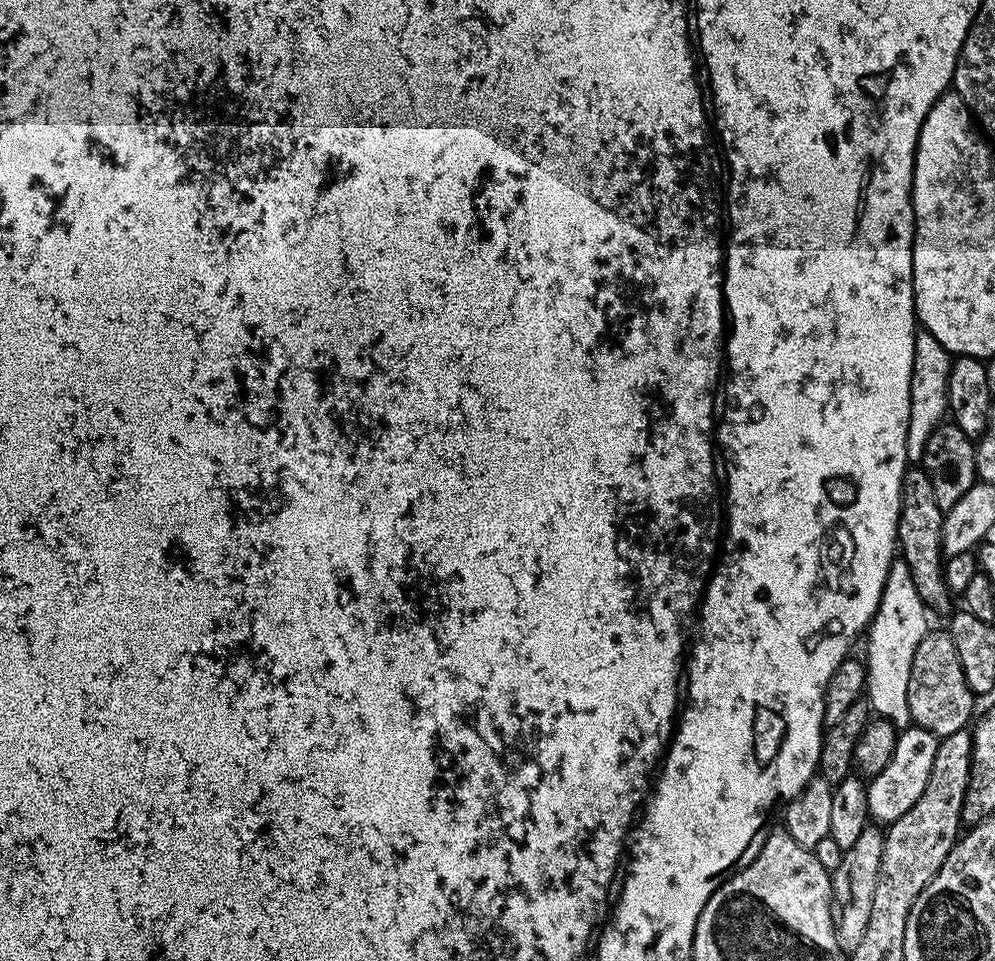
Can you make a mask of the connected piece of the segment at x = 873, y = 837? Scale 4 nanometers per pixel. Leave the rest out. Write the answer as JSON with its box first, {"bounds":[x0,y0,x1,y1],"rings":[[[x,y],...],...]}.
{"bounds":[831,826,884,945],"rings":[[[876,826],[866,827],[858,842],[843,851],[841,864],[831,873],[836,935],[841,938],[852,936],[850,940],[853,945],[862,942],[866,922],[870,922],[870,906],[874,902],[874,886],[878,882],[878,866],[882,866],[883,849],[884,832]]]}

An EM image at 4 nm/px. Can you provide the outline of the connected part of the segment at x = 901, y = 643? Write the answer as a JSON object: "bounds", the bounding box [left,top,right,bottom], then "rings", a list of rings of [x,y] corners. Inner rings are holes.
{"bounds":[866,562,930,730],"rings":[[[903,562],[897,563],[889,572],[878,610],[874,614],[872,623],[866,629],[866,640],[868,636],[868,678],[866,681],[866,699],[871,711],[881,720],[889,720],[898,730],[909,727],[910,717],[908,715],[908,691],[910,690],[910,666],[914,666],[914,650],[918,650],[918,642],[930,631],[928,624],[930,609],[922,602],[918,594],[918,586],[914,586],[914,578],[910,574],[910,566]]]}

